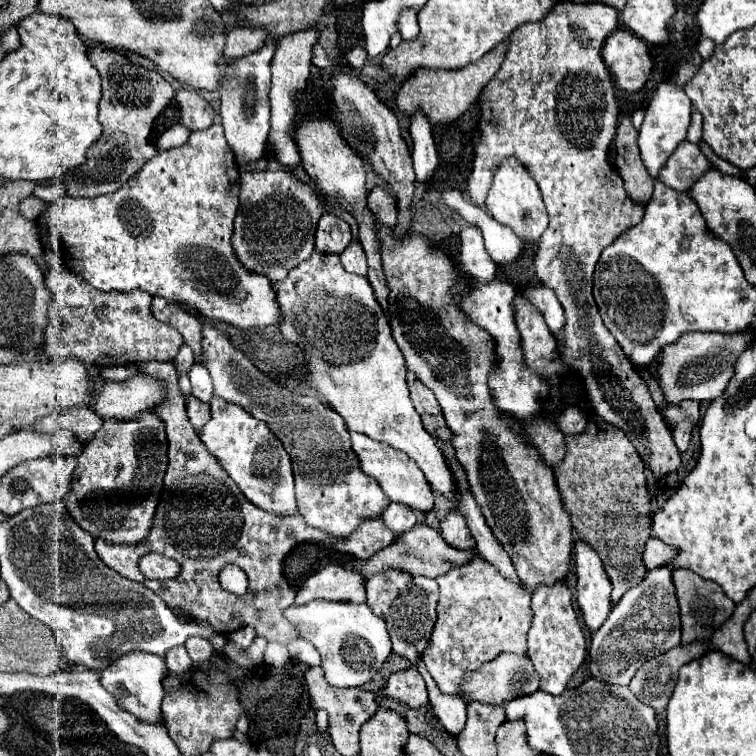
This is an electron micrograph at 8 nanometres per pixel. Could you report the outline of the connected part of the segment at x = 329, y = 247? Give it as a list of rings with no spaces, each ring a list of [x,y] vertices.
[[[322,214],[316,230],[316,250],[318,252],[344,252],[352,242],[350,224],[336,214]]]

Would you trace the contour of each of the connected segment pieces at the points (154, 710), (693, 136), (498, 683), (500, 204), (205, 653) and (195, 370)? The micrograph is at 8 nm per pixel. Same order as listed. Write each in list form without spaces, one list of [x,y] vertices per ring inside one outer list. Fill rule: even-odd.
[[[130,652],[114,660],[108,668],[100,672],[100,684],[116,698],[116,704],[126,712],[134,714],[144,724],[160,724],[162,712],[160,704],[164,698],[162,676],[166,672],[166,662],[160,656],[152,656],[146,652]]]
[[[692,110],[692,120],[690,120],[690,126],[688,126],[688,140],[698,144],[700,138],[702,138],[702,116],[700,116],[700,112]]]
[[[516,654],[498,656],[496,660],[484,664],[484,668],[480,668],[480,672],[468,674],[462,684],[462,692],[468,700],[472,700],[472,702],[478,700],[478,702],[486,702],[486,704],[504,704],[504,702],[510,702],[512,698],[532,694],[538,688],[540,688],[540,684],[538,684],[536,670],[532,668],[532,662],[528,660],[528,656],[516,656]]]
[[[512,158],[504,160],[504,164],[500,164],[500,170],[494,176],[494,184],[486,198],[486,208],[496,222],[510,226],[522,242],[538,244],[544,230],[548,228],[548,212],[542,202],[542,194],[540,194],[536,182],[524,170],[524,166]]]
[[[200,636],[188,638],[184,646],[186,646],[186,650],[188,650],[188,656],[192,658],[192,662],[194,662],[194,664],[198,664],[198,662],[204,662],[204,660],[210,660],[210,656],[212,656],[212,652],[214,652],[212,644],[210,644],[208,640],[200,638]]]
[[[194,362],[194,366],[190,368],[188,376],[190,376],[190,382],[192,382],[192,394],[194,394],[198,400],[202,400],[202,402],[210,402],[212,392],[214,392],[210,372],[208,372],[202,364]]]

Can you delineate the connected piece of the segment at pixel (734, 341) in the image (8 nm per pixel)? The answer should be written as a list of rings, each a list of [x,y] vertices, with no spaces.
[[[746,328],[744,332],[734,334],[684,334],[676,344],[670,344],[662,350],[658,376],[660,386],[664,390],[664,396],[668,402],[678,404],[686,398],[690,400],[714,400],[718,396],[724,396],[732,376],[734,376],[734,364],[740,358],[740,354],[752,344],[754,332]]]

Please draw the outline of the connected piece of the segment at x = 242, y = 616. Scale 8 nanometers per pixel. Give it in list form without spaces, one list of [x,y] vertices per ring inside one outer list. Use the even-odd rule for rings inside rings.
[[[170,382],[166,386],[168,386],[168,396],[164,400],[164,408],[156,410],[156,412],[166,426],[168,460],[170,462],[168,462],[168,470],[166,470],[166,478],[164,478],[162,498],[160,498],[158,510],[156,510],[156,524],[152,528],[148,540],[144,540],[142,544],[136,544],[132,548],[124,548],[124,546],[104,544],[104,540],[96,540],[94,550],[108,568],[116,570],[120,576],[124,576],[128,580],[146,584],[170,608],[184,608],[192,618],[208,620],[220,634],[230,634],[230,632],[250,624],[256,628],[258,636],[268,638],[268,642],[280,642],[280,618],[296,594],[294,588],[284,578],[282,562],[284,562],[286,554],[290,552],[290,548],[294,548],[296,544],[300,544],[300,542],[324,544],[324,542],[328,542],[330,536],[322,530],[308,526],[300,512],[296,512],[292,516],[274,516],[274,514],[254,506],[244,496],[236,498],[234,480],[226,474],[226,470],[218,464],[218,460],[214,460],[214,456],[206,450],[206,446],[202,444],[202,440],[198,438],[196,430],[190,424],[190,420],[186,416],[186,400],[178,388],[178,382]],[[148,552],[162,552],[162,554],[168,554],[170,558],[174,558],[176,562],[180,562],[182,572],[178,574],[178,580],[172,580],[170,586],[166,586],[166,582],[162,582],[162,580],[146,580],[146,576],[138,568],[138,560],[140,560],[140,556],[144,556]],[[226,564],[234,564],[246,572],[246,576],[250,580],[246,594],[236,596],[220,586],[218,574],[220,574],[220,568],[224,568]]]

